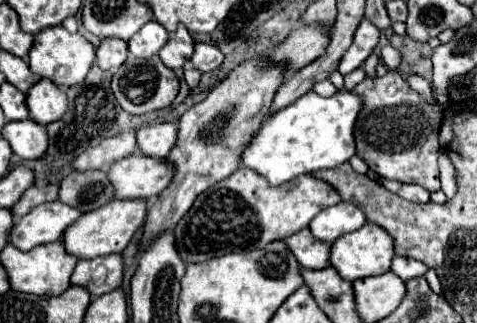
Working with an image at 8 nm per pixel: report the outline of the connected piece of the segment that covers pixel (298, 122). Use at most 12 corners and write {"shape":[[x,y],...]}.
{"shape":[[309,91],[245,147],[271,185],[355,155],[361,97]]}

